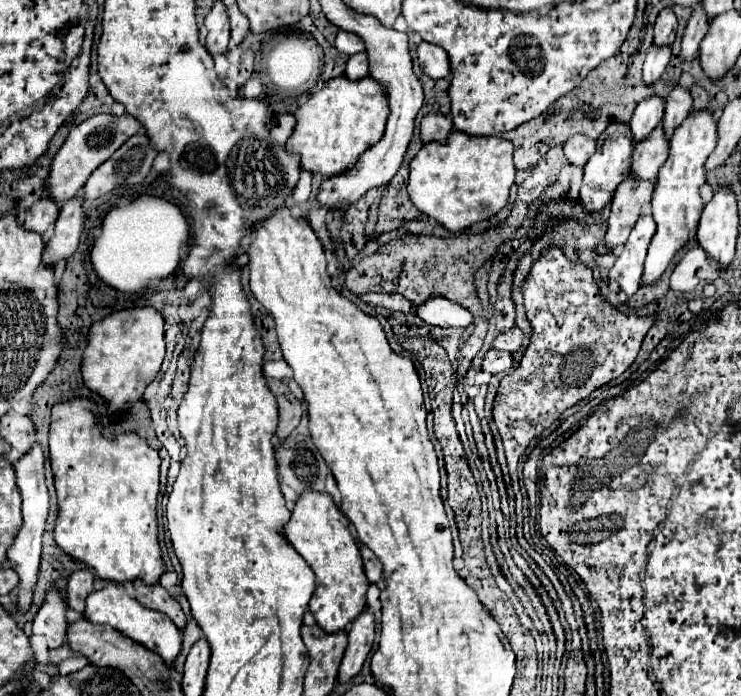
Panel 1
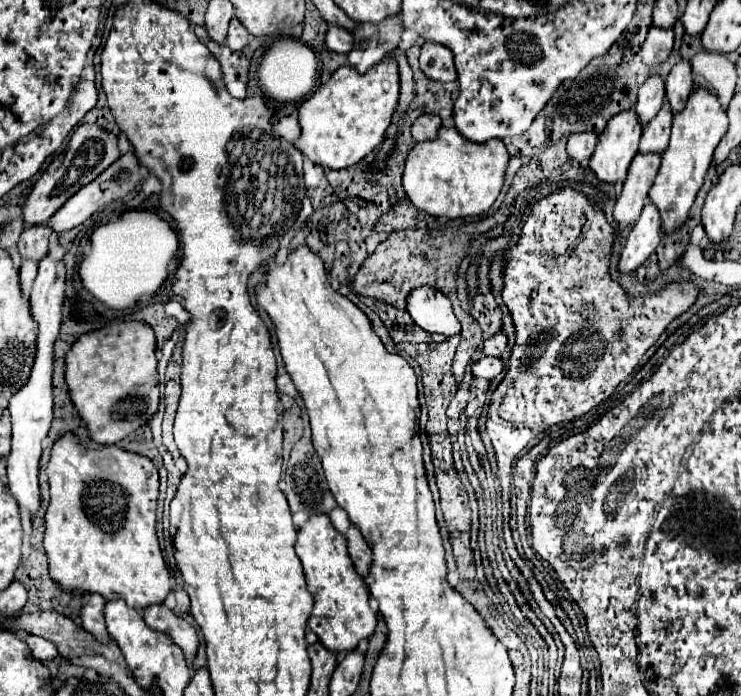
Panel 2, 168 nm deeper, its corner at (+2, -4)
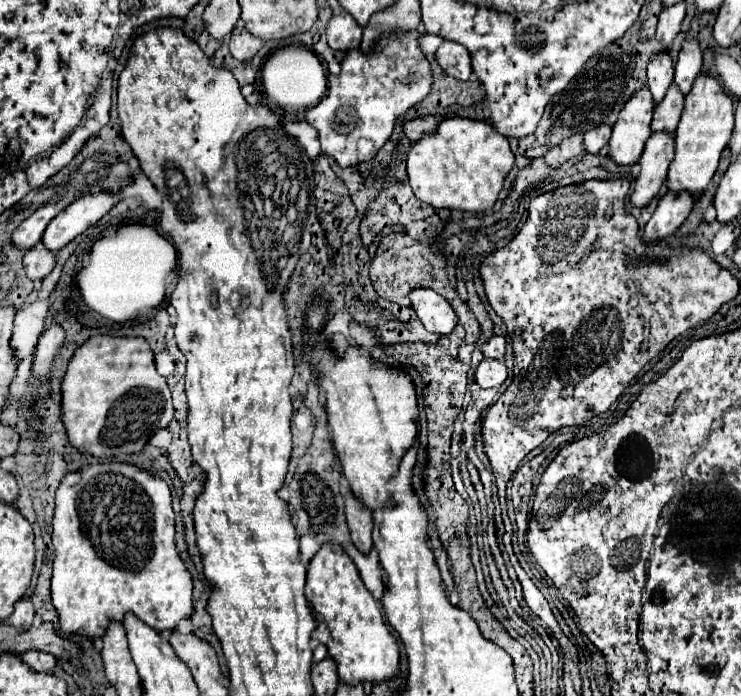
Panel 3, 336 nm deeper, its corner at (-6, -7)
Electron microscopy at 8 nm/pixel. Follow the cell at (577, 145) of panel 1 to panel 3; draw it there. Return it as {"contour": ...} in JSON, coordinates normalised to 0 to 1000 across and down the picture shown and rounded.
{"contour":[[[811,178],[808,184],[800,184],[795,190],[789,190],[789,201],[787,201],[787,210],[795,221],[808,221],[811,213],[819,210],[822,204],[822,195],[825,195],[825,181],[819,178]]]}

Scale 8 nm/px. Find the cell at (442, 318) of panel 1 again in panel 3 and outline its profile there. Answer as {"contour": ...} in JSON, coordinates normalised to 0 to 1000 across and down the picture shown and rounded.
{"contour":[[[557,417],[552,422],[555,428],[555,440],[557,445],[563,448],[565,460],[571,463],[571,468],[579,474],[579,477],[587,477],[587,480],[609,480],[617,468],[617,448],[611,445],[611,440],[598,428],[592,425],[590,420],[584,417]]]}

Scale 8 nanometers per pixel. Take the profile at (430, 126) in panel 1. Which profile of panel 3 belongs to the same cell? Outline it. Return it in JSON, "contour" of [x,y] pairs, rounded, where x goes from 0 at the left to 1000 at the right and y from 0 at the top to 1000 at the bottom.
{"contour":[[[579,164],[579,167],[568,167],[568,170],[560,170],[560,172],[549,175],[549,178],[544,181],[544,187],[547,187],[547,193],[549,193],[549,198],[552,198],[555,204],[563,204],[563,201],[565,201],[568,195],[574,195],[574,193],[587,193],[590,178],[592,178],[592,172]]]}

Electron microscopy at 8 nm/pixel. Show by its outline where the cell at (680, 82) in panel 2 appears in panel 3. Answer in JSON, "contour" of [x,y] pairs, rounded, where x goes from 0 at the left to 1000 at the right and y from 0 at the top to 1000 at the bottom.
{"contour":[[[924,57],[911,95],[911,121],[922,135],[930,135],[938,112],[946,103],[946,69],[941,57]]]}

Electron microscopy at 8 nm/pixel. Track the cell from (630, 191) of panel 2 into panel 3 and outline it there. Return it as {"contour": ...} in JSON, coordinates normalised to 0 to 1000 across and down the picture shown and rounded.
{"contour":[[[881,190],[879,198],[873,201],[868,224],[862,230],[865,250],[857,259],[852,279],[854,299],[870,299],[895,267],[903,236],[908,230],[908,210],[911,210],[908,193],[900,190]]]}

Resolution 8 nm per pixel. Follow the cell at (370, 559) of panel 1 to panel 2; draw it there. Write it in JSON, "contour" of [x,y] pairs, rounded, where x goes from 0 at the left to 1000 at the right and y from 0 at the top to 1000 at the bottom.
{"contour":[[[474,754],[466,766],[466,774],[468,774],[471,797],[476,803],[476,812],[479,812],[482,823],[487,823],[487,829],[495,829],[498,826],[498,809],[501,809],[501,789],[493,780],[487,763],[479,754]]]}

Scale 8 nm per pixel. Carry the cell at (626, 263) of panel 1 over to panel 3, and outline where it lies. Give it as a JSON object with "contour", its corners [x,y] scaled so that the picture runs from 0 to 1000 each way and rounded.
{"contour":[[[900,276],[889,287],[887,302],[881,305],[879,316],[870,322],[868,345],[873,351],[881,351],[881,348],[887,348],[892,342],[900,342],[908,333],[914,333],[914,328],[930,310],[930,305],[935,299],[935,290],[938,290],[935,282],[927,279],[927,276],[916,276],[916,279]]]}

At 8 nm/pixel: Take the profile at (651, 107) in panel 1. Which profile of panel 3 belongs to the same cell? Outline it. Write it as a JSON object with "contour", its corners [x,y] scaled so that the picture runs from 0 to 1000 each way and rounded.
{"contour":[[[895,75],[884,80],[873,95],[873,126],[879,129],[884,149],[895,144],[906,121],[908,121],[908,89],[900,80],[900,75]]]}

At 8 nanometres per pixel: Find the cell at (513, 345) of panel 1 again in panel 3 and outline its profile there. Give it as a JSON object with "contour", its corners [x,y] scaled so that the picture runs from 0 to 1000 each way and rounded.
{"contour":[[[665,483],[665,486],[660,486],[660,489],[649,497],[652,511],[655,511],[655,514],[679,517],[679,511],[682,511],[682,494],[684,494],[682,483]]]}

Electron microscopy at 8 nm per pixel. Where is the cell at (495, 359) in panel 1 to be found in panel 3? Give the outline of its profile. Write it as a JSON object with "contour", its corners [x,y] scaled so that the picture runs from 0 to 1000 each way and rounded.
{"contour":[[[652,517],[641,532],[641,549],[649,557],[673,557],[684,543],[684,529],[676,517]]]}

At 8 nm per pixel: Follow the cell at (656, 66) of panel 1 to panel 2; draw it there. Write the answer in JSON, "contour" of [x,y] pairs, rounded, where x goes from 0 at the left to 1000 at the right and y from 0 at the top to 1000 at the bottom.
{"contour":[[[879,36],[868,62],[868,88],[879,93],[895,91],[908,70],[908,42],[895,42]]]}

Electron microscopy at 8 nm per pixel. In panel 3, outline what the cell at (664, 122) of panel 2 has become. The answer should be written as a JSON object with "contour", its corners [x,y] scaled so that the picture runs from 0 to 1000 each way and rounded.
{"contour":[[[906,121],[897,144],[884,152],[881,175],[879,175],[881,190],[903,190],[903,193],[908,193],[908,187],[916,178],[919,161],[922,161],[922,141],[924,138],[916,132],[916,126],[911,121]]]}

